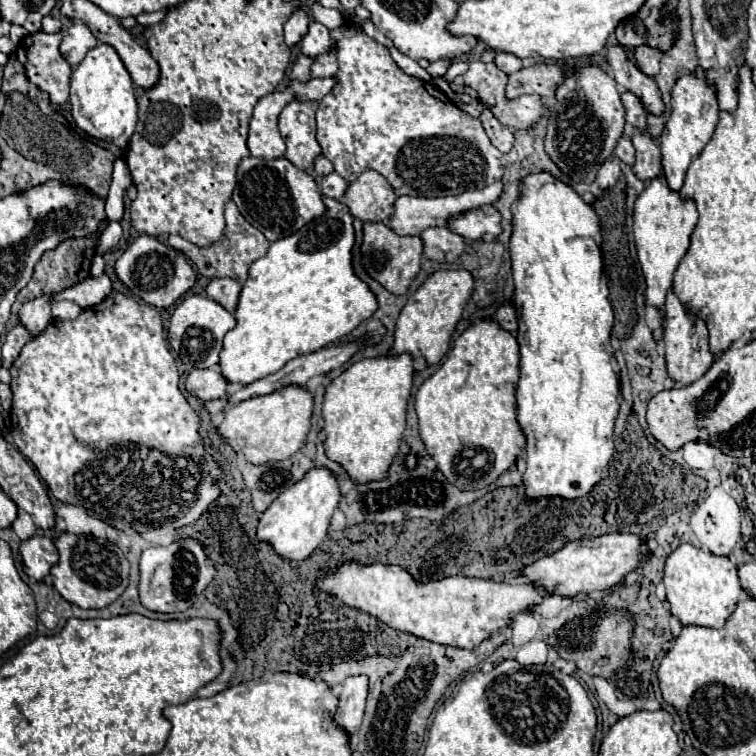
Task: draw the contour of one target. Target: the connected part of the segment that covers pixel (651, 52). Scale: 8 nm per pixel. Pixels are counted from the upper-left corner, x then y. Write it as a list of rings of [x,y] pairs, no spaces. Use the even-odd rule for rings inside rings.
[[[639,45],[635,49],[635,61],[639,65],[639,69],[653,77],[655,73],[659,73],[659,61],[663,57],[663,51],[661,49],[655,49],[655,47],[649,47],[649,45]]]

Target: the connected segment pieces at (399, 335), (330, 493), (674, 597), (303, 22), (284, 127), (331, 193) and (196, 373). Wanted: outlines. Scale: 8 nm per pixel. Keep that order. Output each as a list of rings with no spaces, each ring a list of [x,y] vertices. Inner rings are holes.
[[[437,269],[433,271],[415,295],[409,297],[407,305],[403,307],[397,327],[395,327],[395,353],[411,353],[413,359],[425,357],[429,365],[439,363],[441,357],[449,351],[449,341],[455,331],[457,321],[461,319],[463,307],[467,305],[473,293],[473,275],[467,269]]]
[[[313,467],[305,473],[305,477],[293,485],[289,485],[269,509],[261,513],[257,525],[257,539],[267,541],[275,553],[287,559],[307,559],[325,539],[333,511],[339,503],[339,483],[331,469]]]
[[[689,543],[677,547],[665,563],[663,583],[667,589],[667,601],[671,605],[671,613],[683,625],[703,625],[721,629],[727,617],[735,611],[735,605],[743,593],[739,585],[737,565],[731,557],[713,555],[703,549],[697,549]]]
[[[297,9],[297,11],[287,19],[287,23],[285,23],[285,43],[287,43],[289,47],[297,45],[297,43],[303,39],[303,35],[307,33],[309,21],[311,21],[311,19],[309,19],[309,15],[307,15],[305,9]]]
[[[293,99],[279,115],[279,131],[287,145],[285,157],[303,171],[313,171],[315,157],[321,155],[321,145],[315,139],[317,107],[319,101]]]
[[[331,173],[331,175],[323,177],[323,181],[321,181],[321,193],[323,193],[325,197],[341,199],[343,193],[345,193],[345,189],[347,189],[347,183],[345,183],[345,179],[343,179],[341,175],[337,175],[337,173]]]
[[[215,365],[215,369],[213,367],[209,367],[209,369],[193,369],[187,375],[185,387],[187,387],[187,391],[191,391],[201,401],[209,401],[209,399],[225,397],[227,381],[223,379],[219,367]]]

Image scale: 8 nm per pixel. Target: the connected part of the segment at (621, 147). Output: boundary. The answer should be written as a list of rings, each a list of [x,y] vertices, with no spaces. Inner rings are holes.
[[[623,135],[623,137],[617,141],[615,155],[617,155],[621,161],[629,163],[629,165],[635,163],[635,147],[633,147],[633,143],[631,143],[631,139],[629,139],[627,135]]]

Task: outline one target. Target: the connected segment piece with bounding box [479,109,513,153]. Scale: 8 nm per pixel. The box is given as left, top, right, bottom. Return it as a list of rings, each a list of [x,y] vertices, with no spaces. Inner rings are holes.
[[[485,109],[479,119],[481,119],[483,129],[485,129],[485,133],[489,135],[491,143],[493,143],[501,153],[509,153],[511,147],[513,147],[513,133],[511,133],[511,129],[507,129],[505,125],[501,125],[499,119],[493,117],[493,113],[491,113],[489,109]]]

